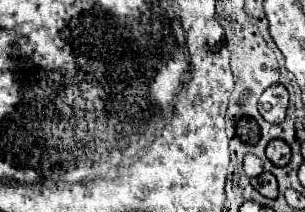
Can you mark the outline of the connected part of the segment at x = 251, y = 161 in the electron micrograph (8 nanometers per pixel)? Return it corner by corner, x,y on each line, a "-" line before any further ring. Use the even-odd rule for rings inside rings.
246,154
246,156
244,156
244,172
246,172
250,178
260,176
262,170
264,170
264,168
262,168
262,162
260,162
258,156
254,156
254,154

